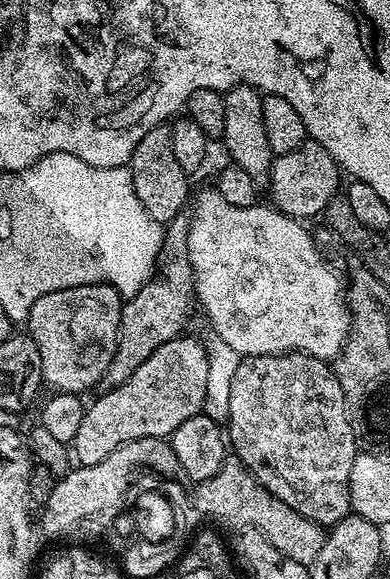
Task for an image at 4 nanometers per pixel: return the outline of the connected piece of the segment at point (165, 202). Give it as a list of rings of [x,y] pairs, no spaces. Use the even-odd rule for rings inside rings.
[[[160,125],[149,129],[149,133],[145,133],[141,141],[137,141],[137,149],[133,149],[133,157],[129,166],[133,177],[133,189],[141,200],[141,205],[145,205],[149,217],[153,217],[153,221],[166,225],[175,220],[178,215],[184,214],[189,203],[189,195],[187,199],[189,172],[181,169],[173,153],[170,126]]]

